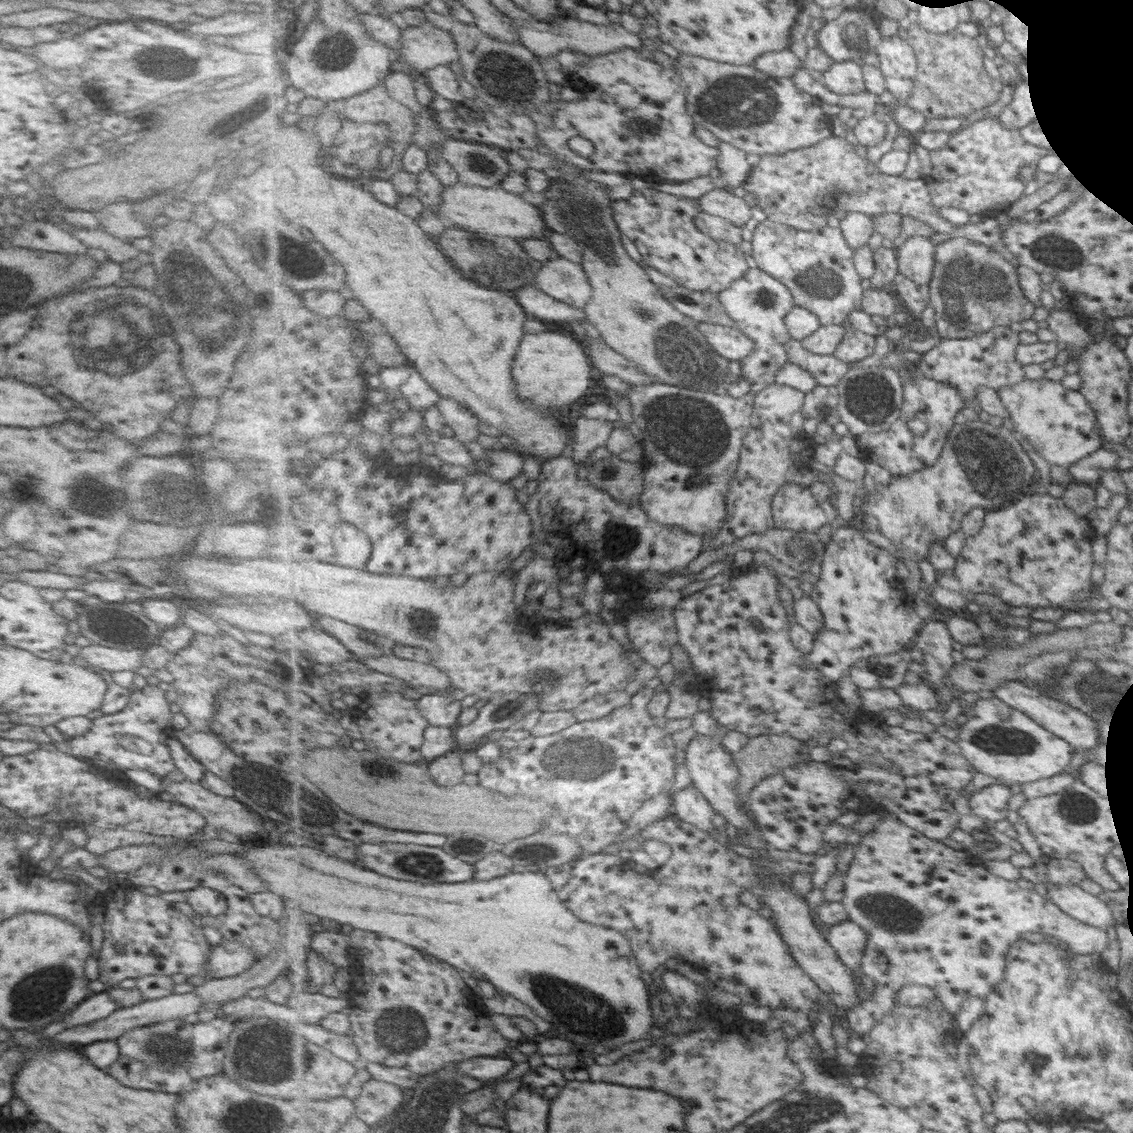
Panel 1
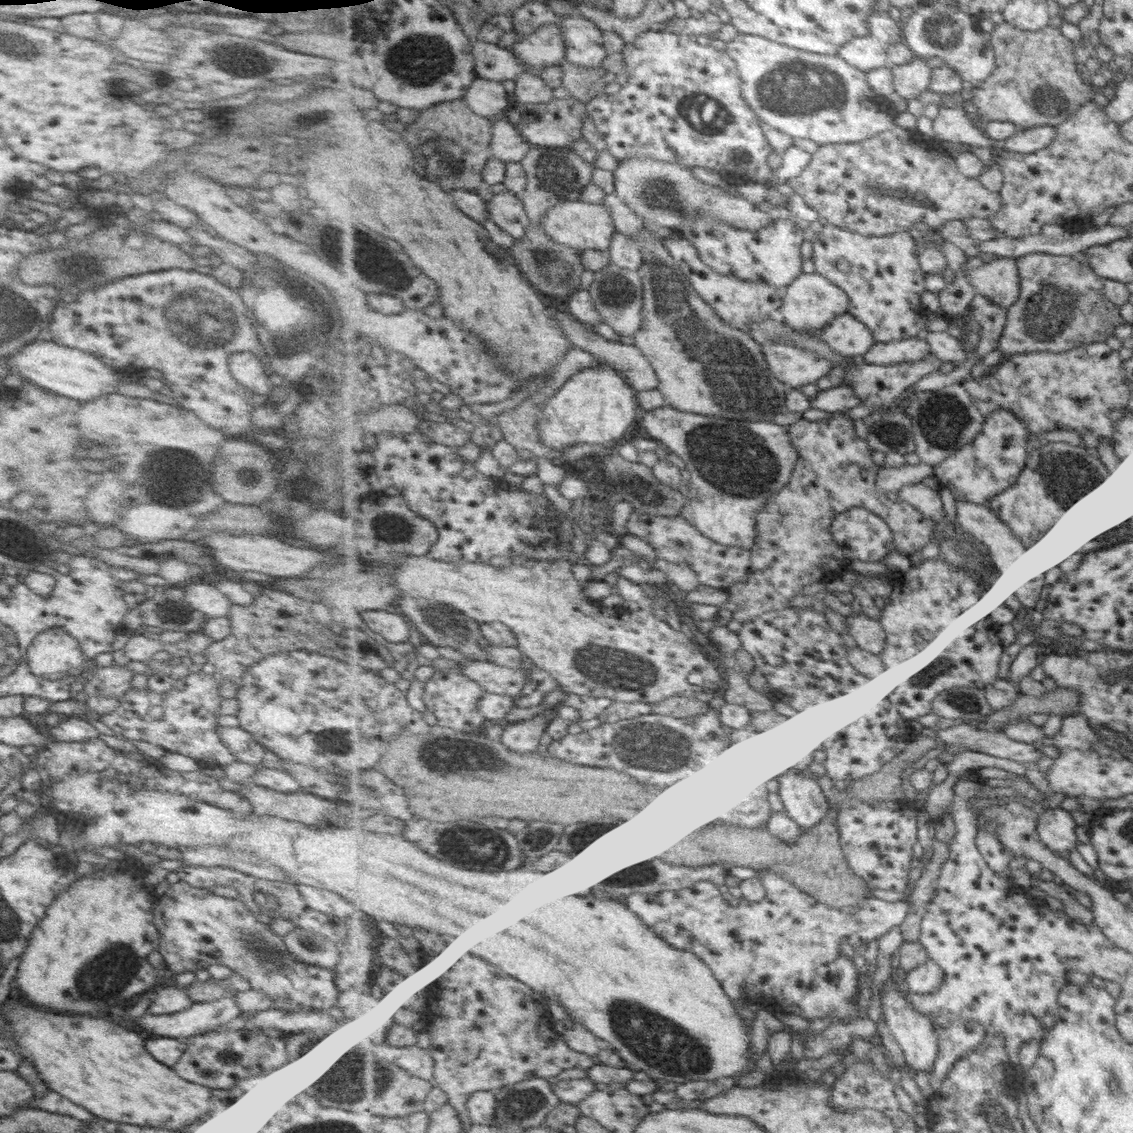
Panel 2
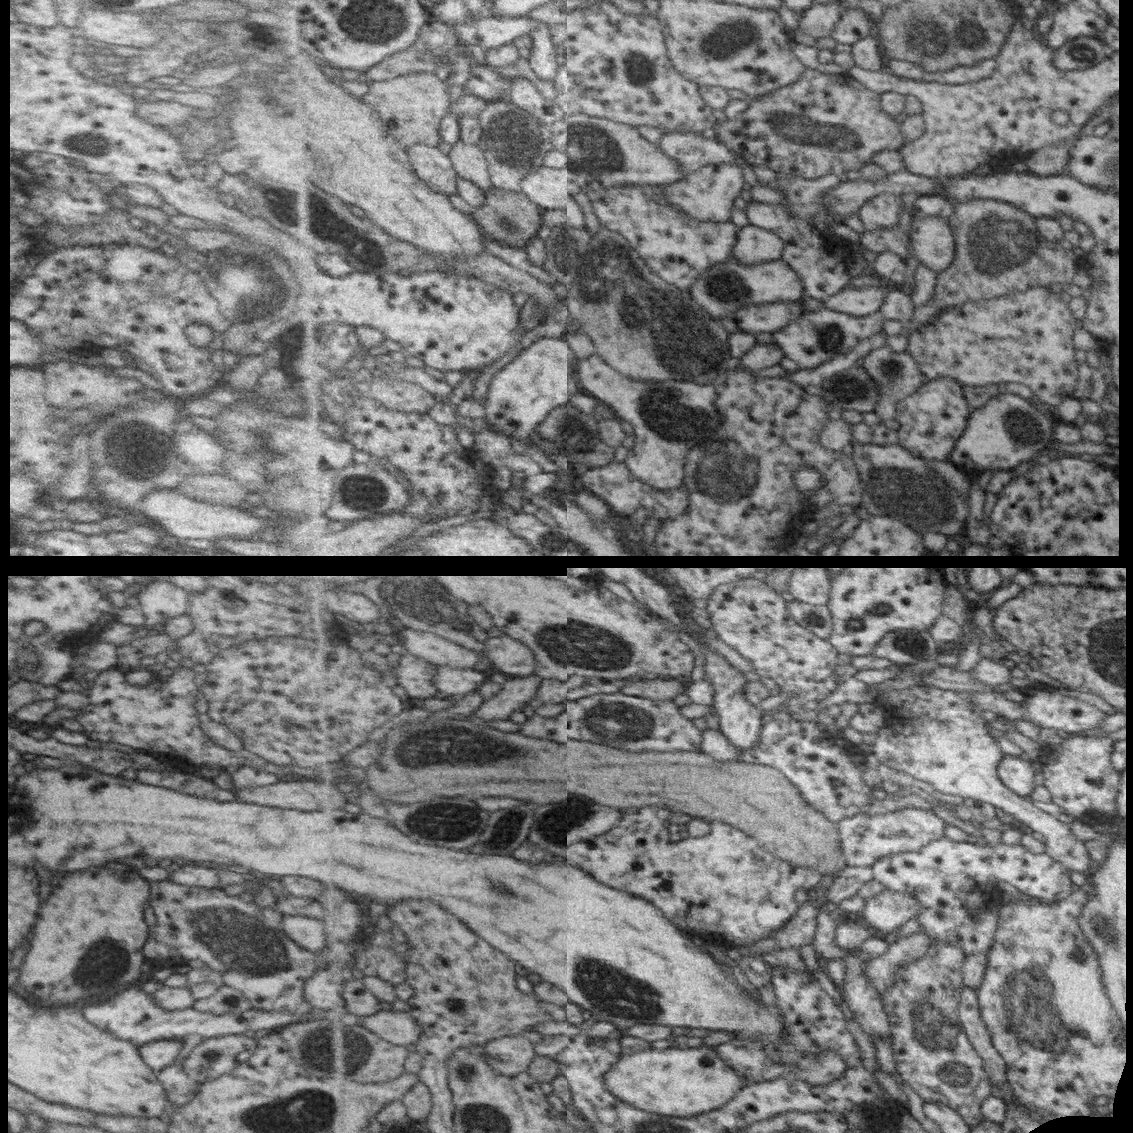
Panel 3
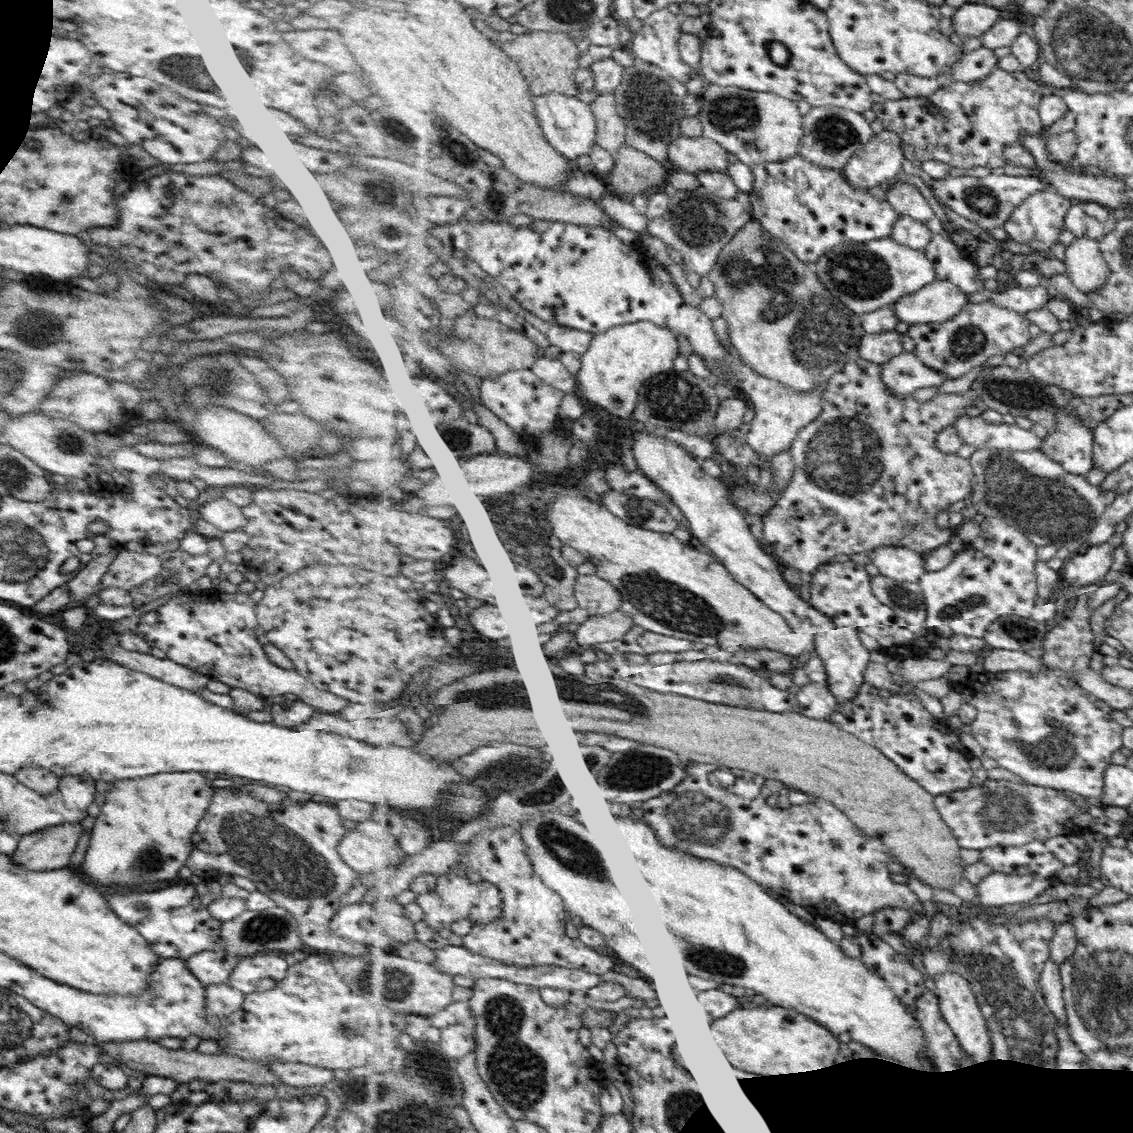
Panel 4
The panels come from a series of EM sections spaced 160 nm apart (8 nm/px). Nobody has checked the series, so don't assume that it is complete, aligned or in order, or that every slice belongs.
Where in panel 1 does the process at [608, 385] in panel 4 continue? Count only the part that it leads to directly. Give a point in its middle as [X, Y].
[553, 371]

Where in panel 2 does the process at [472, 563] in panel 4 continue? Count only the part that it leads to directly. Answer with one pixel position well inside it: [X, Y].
[494, 678]

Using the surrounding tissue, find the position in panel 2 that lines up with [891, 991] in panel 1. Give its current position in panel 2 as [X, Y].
[953, 1035]

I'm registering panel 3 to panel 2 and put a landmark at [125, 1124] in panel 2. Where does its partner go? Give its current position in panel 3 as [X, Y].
[117, 1128]

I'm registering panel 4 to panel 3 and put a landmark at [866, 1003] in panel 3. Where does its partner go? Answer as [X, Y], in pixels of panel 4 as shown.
[948, 982]

